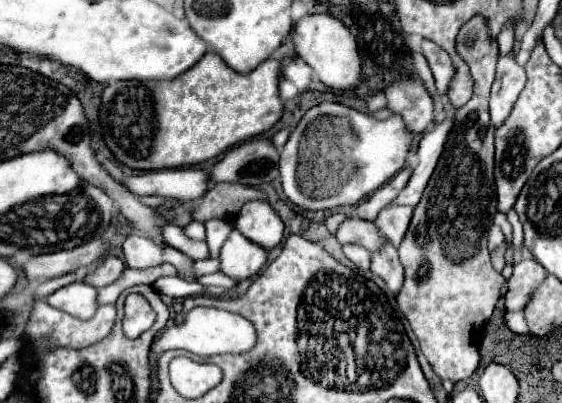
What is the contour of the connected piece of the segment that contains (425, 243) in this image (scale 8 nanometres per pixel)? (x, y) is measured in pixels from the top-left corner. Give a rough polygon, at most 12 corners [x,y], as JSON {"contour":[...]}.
{"contour":[[459,30],[471,100],[399,246],[399,310],[441,380],[477,370],[505,278],[489,90],[499,46]]}

